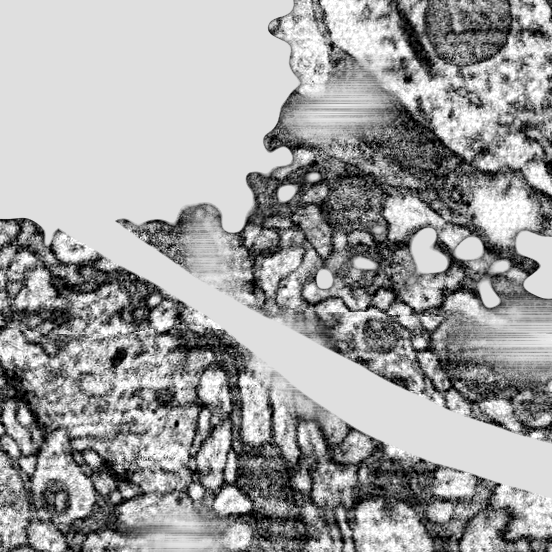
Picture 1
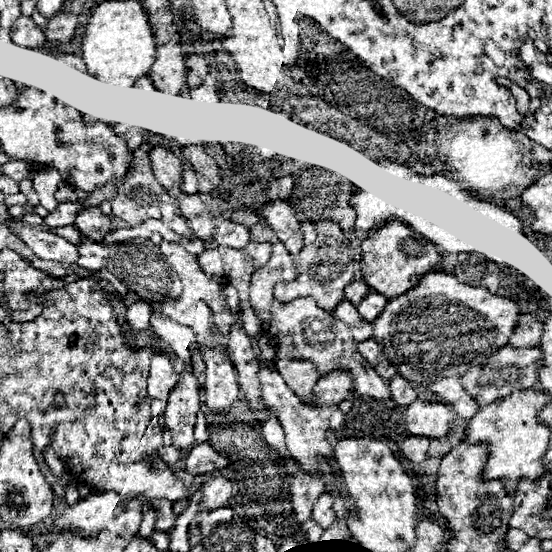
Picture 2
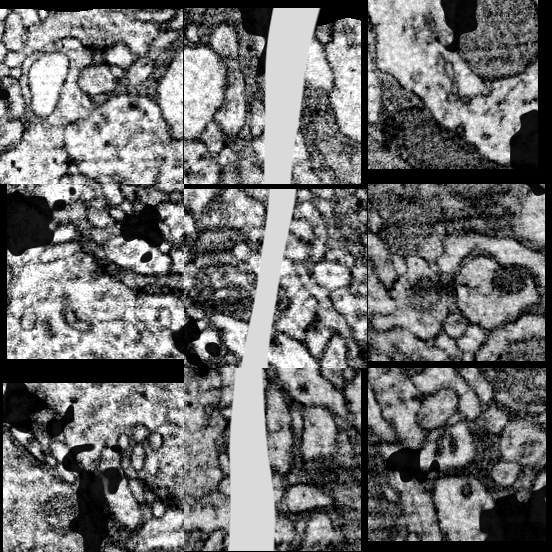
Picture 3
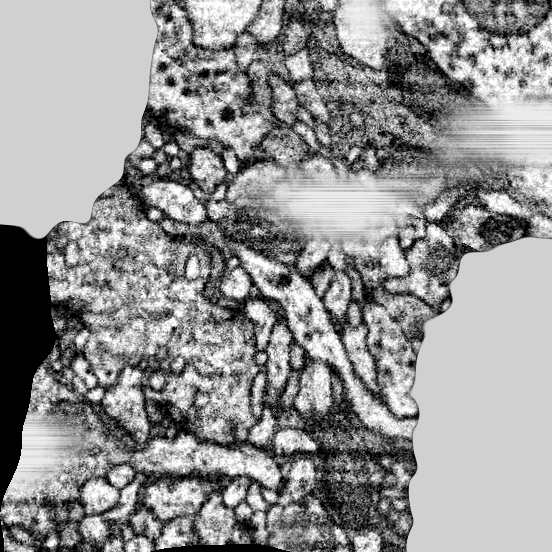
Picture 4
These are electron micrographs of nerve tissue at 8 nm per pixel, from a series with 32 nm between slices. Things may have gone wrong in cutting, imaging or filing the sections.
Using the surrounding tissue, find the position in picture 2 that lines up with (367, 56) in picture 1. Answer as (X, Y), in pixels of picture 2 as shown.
(330, 20)

